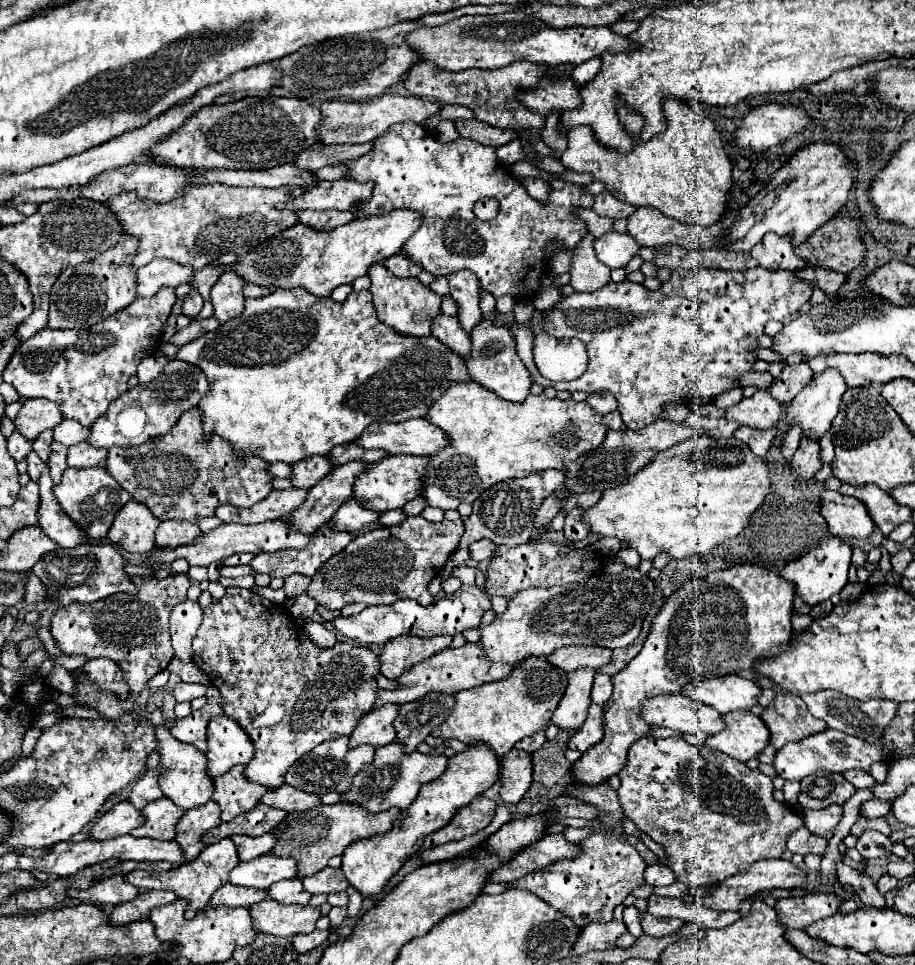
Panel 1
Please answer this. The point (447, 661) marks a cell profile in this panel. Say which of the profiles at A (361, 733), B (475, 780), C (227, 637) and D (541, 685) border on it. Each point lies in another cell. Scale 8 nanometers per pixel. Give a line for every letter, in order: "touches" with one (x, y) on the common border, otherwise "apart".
A: touches (383, 705)
B: apart
C: touches (375, 699)
D: touches (487, 682)

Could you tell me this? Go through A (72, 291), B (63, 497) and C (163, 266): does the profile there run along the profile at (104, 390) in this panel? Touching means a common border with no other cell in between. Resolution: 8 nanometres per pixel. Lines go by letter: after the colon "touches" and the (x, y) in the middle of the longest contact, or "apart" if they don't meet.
A: touches (92, 325)
B: apart
C: touches (155, 292)

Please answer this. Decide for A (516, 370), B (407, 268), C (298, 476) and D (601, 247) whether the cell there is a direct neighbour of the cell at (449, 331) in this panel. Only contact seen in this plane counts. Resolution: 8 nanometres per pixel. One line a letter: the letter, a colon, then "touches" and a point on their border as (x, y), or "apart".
A: touches (470, 347)
B: apart
C: apart
D: apart

